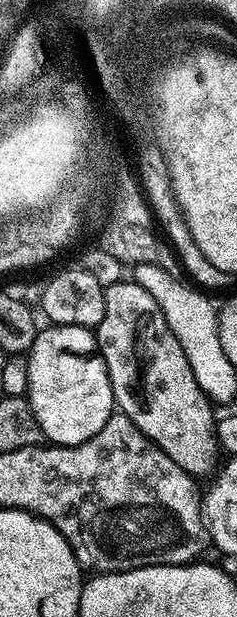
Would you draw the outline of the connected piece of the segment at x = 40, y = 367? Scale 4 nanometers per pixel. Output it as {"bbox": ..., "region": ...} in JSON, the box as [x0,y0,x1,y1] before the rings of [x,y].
{"bbox":[26,324,116,446],"region":[[[53,324],[39,329],[34,343],[30,345],[26,363],[26,394],[47,443],[78,446],[96,436],[96,432],[108,424],[111,414],[116,410],[114,393],[93,329]]]}

